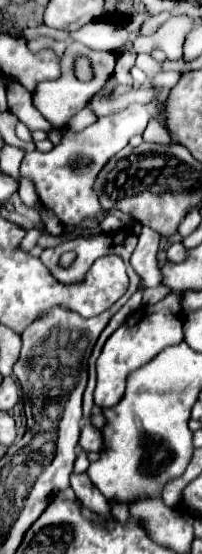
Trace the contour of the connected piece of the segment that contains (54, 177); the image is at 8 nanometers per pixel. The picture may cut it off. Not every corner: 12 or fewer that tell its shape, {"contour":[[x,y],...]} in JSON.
{"contour":[[131,103],[31,151],[21,175],[65,227],[105,217],[93,181],[159,115]]}

